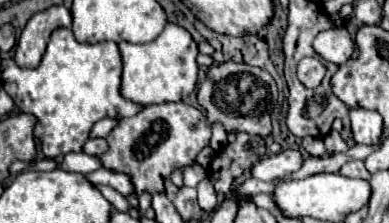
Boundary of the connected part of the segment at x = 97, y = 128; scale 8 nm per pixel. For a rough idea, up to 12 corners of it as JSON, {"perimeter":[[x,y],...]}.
{"perimeter":[[102,118],[94,124],[90,136],[106,138],[116,124],[116,118]]}

